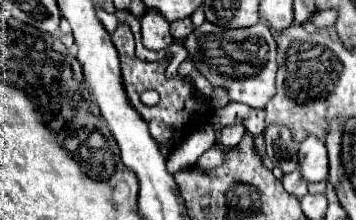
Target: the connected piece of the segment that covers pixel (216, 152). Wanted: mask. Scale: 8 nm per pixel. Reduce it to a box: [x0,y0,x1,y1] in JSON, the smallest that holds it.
[195,143,229,169]

